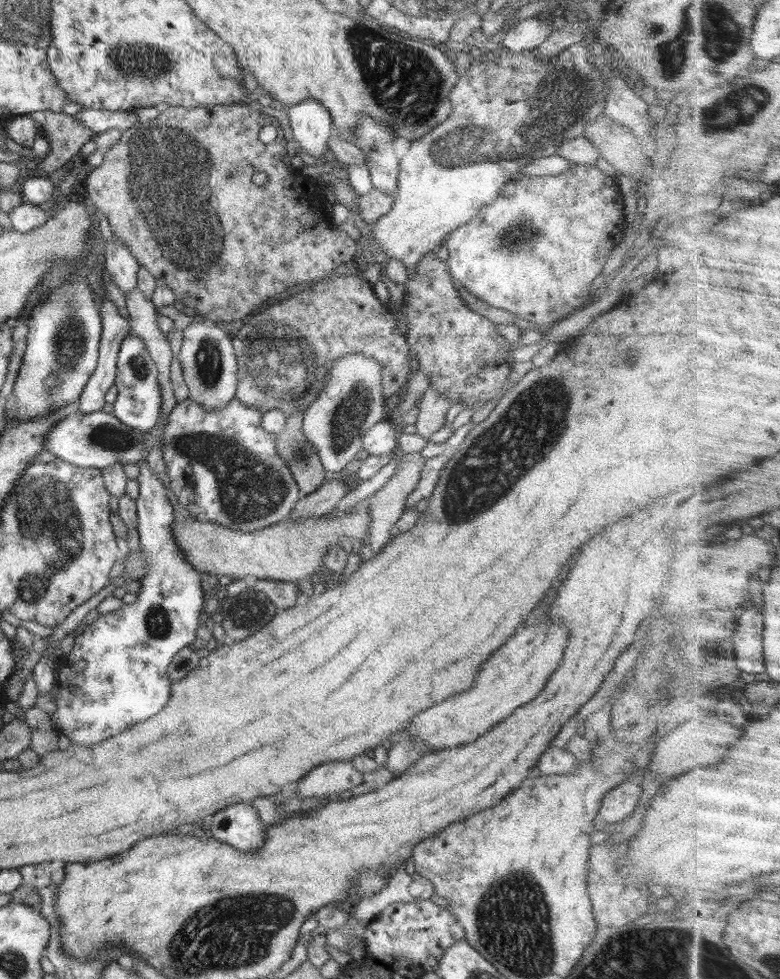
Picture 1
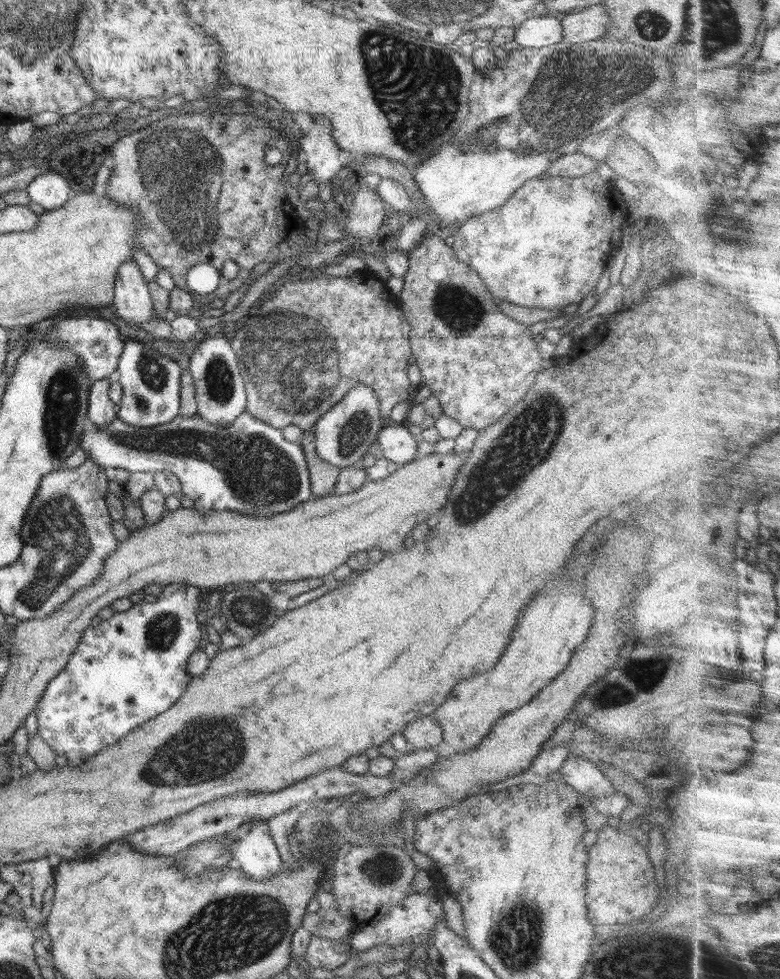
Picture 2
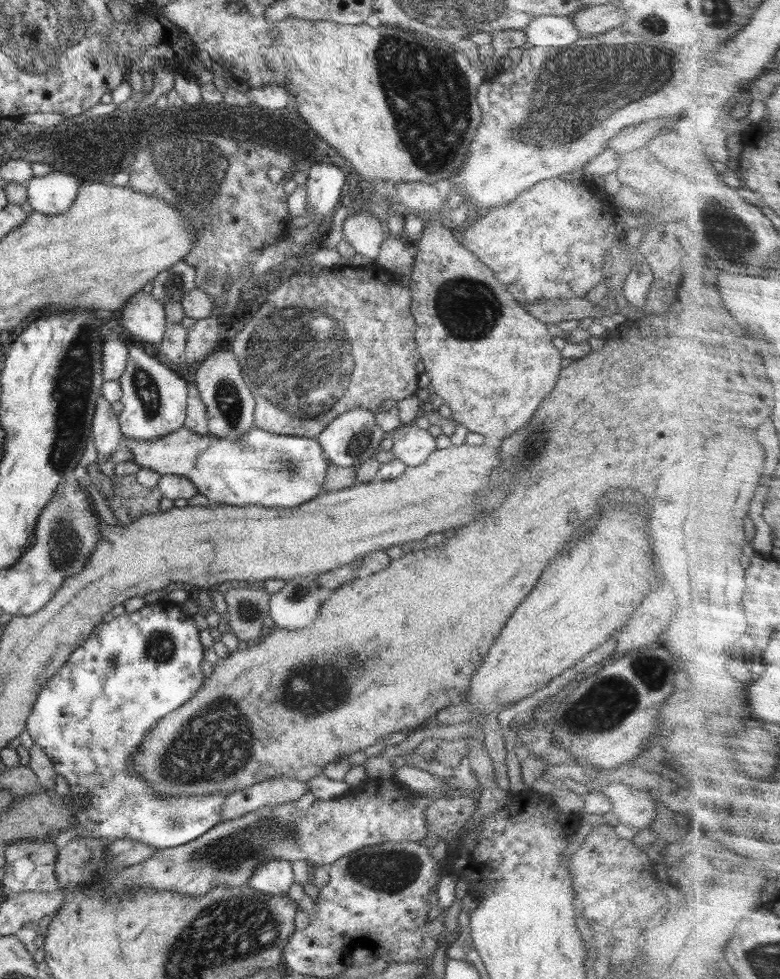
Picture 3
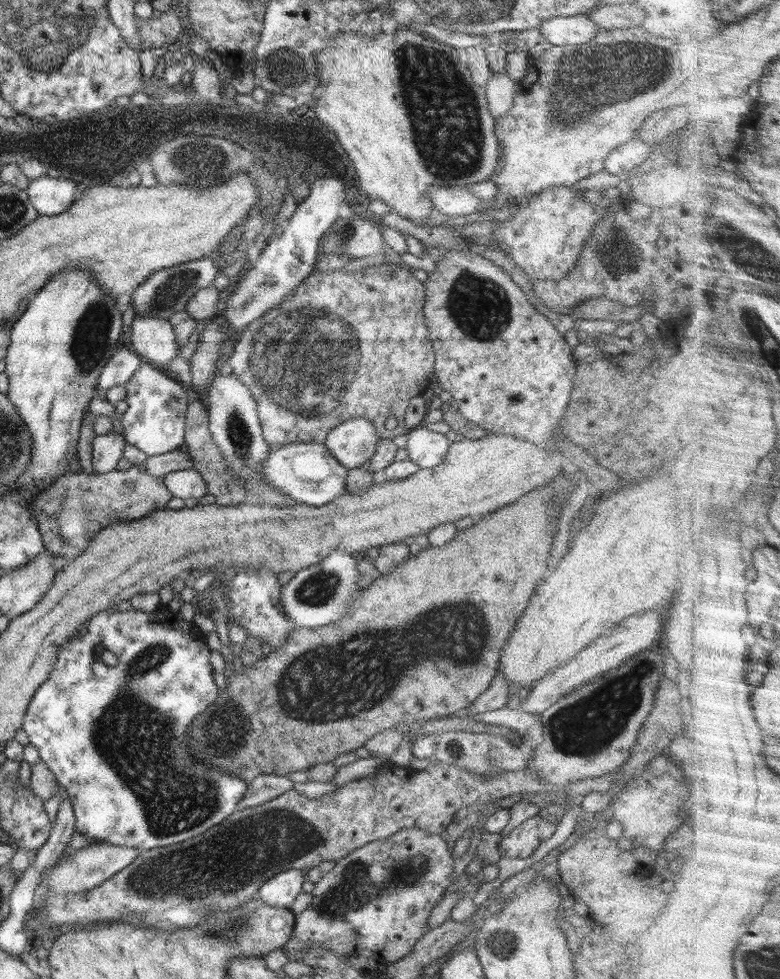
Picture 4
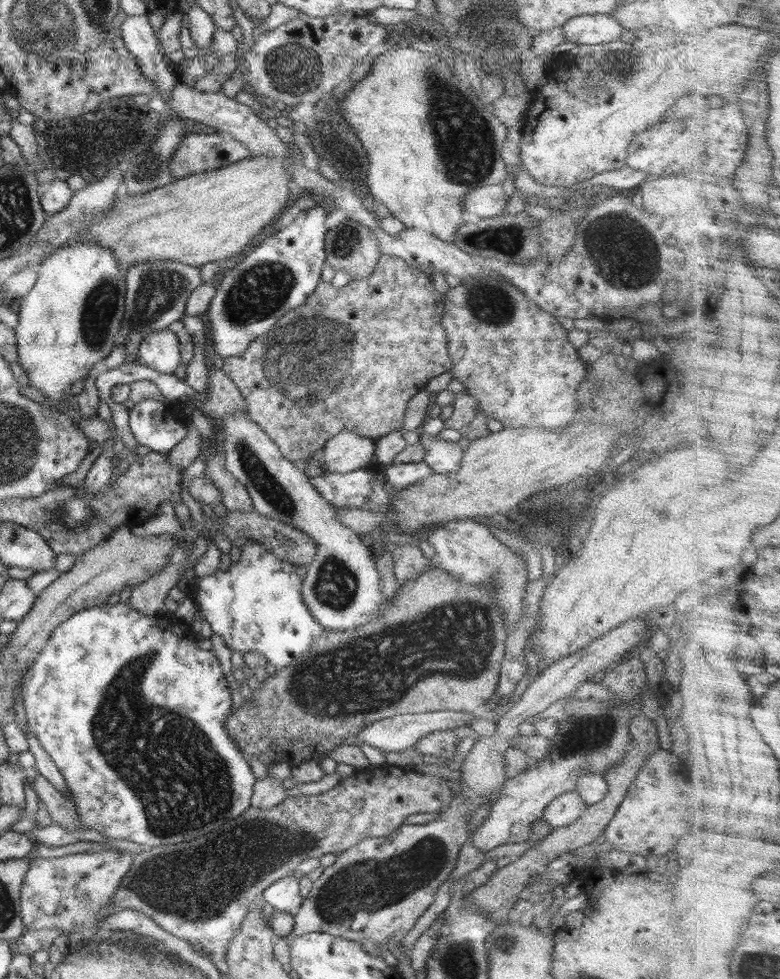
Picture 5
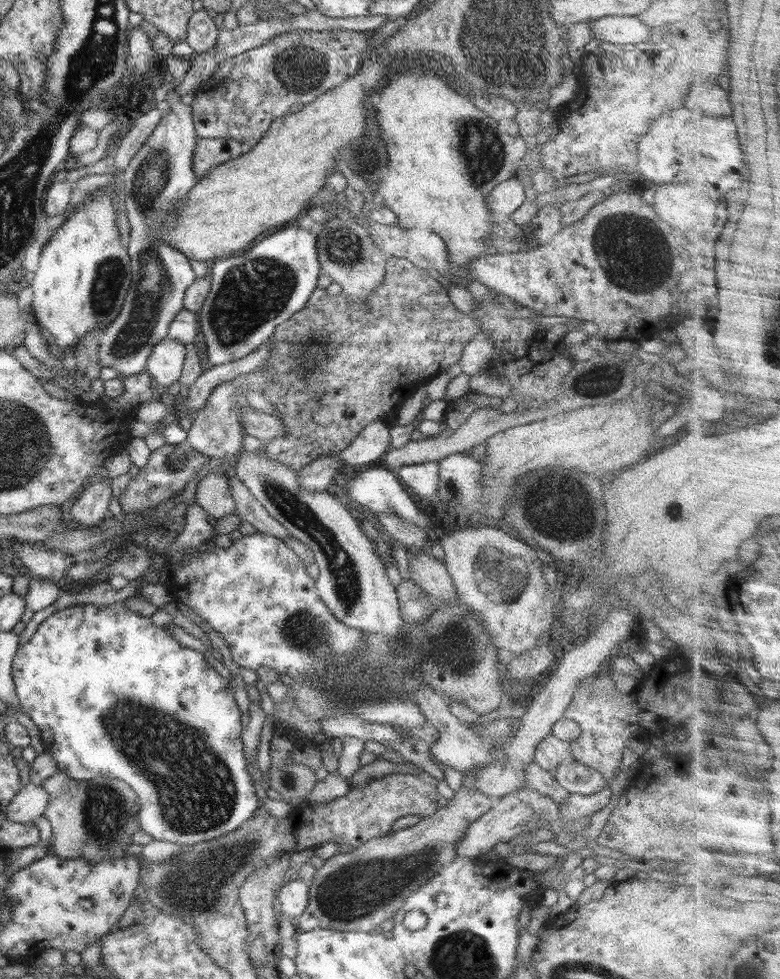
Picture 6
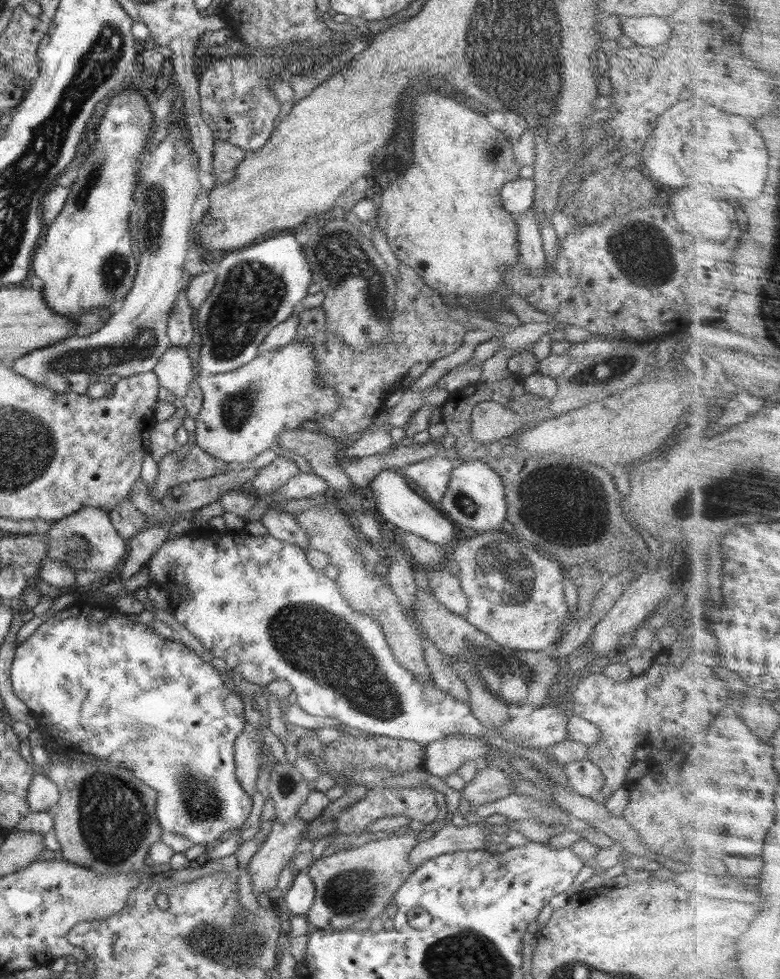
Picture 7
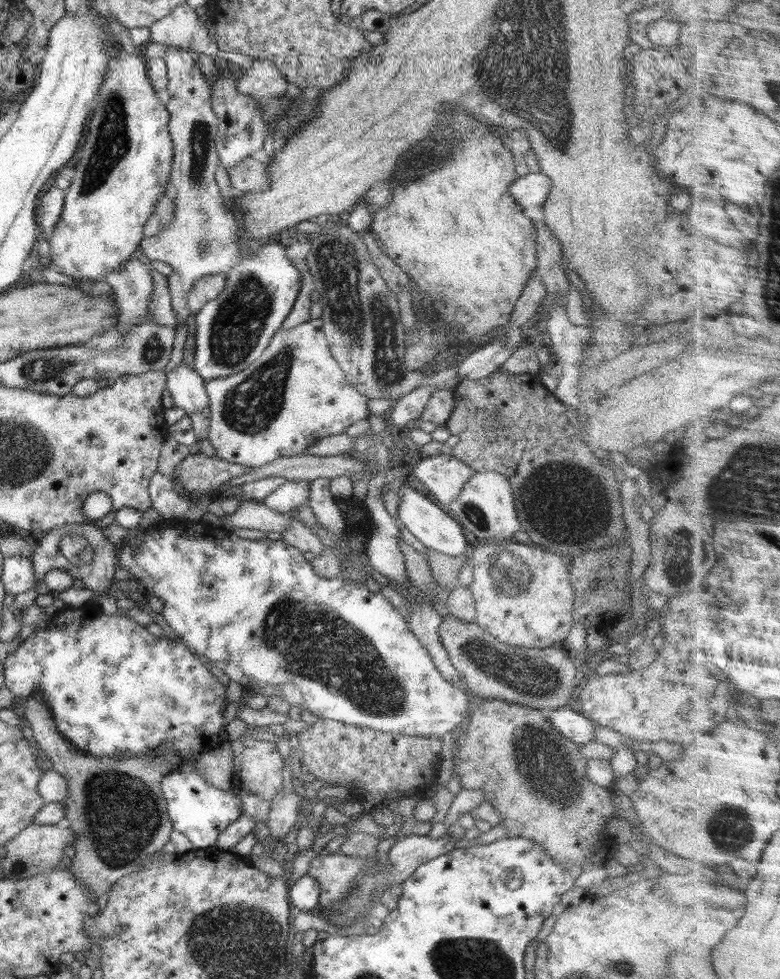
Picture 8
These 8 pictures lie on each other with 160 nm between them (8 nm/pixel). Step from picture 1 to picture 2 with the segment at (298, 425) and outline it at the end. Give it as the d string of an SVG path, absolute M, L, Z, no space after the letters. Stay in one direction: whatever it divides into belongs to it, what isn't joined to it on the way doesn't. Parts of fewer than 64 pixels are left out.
M304 431L298 441L302 449L308 472L310 473L310 490L315 496L326 497L332 492L341 468L322 460L314 447L313 431Z

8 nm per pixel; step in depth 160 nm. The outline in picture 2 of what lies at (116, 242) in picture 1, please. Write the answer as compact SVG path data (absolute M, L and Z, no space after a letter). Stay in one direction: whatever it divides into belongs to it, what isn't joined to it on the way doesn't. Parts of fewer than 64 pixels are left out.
M134 261L119 264L113 286L113 305L120 318L133 322L136 327L141 322L151 320L154 314L154 303L147 283Z

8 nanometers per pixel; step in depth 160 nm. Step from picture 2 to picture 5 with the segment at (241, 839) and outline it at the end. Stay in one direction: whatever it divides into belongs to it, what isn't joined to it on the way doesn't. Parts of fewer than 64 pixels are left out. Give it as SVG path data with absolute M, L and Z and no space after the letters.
M293 873L277 880L263 892L261 901L268 909L278 909L295 915L303 904L300 894L299 875Z

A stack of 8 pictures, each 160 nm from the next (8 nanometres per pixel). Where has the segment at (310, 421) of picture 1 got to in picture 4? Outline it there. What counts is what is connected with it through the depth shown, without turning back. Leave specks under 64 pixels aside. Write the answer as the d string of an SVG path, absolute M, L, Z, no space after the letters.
M354 417L332 428L324 446L343 467L351 469L365 467L378 442L375 426L364 417Z

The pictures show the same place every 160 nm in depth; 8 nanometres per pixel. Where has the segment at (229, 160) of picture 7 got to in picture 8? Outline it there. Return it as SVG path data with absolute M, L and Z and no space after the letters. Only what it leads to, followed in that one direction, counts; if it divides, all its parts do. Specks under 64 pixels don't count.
M244 158L238 166L227 170L232 187L242 193L268 190L270 188L268 165L267 162L261 164L253 158Z

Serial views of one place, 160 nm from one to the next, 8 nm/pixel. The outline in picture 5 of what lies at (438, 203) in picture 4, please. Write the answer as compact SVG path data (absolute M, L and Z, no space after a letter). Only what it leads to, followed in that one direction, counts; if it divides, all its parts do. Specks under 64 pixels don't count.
M508 184L490 185L472 190L464 198L462 217L466 223L477 224L484 218L504 213L510 196Z

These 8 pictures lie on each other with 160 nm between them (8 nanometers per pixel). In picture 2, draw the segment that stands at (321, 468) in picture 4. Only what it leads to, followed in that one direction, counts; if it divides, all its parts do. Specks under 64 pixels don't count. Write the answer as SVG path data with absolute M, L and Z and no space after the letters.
M248 411L239 414L234 422L218 426L210 424L198 414L189 417L178 415L173 421L153 427L126 424L116 416L104 429L89 424L86 434L80 440L79 448L102 469L123 468L131 473L169 470L177 476L182 486L181 491L192 500L192 508L200 514L214 510L230 510L246 516L264 518L288 512L312 498L310 473L302 446L299 442L287 442L282 435L282 429L258 420Z

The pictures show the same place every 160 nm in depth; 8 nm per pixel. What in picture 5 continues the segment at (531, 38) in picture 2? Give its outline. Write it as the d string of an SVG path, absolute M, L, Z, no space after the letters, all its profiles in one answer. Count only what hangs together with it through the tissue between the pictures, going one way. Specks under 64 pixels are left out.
M609 14L580 15L562 26L565 40L578 45L597 45L618 40L626 30Z

